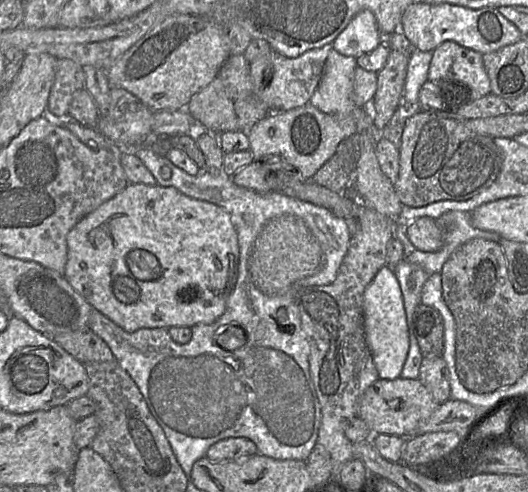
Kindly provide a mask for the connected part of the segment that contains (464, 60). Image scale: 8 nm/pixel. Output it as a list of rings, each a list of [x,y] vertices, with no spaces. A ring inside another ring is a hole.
[[[445,41],[433,50],[428,80],[435,83],[454,83],[450,87],[459,87],[472,96],[486,96],[491,93],[490,80],[483,63],[483,54],[454,41]]]

